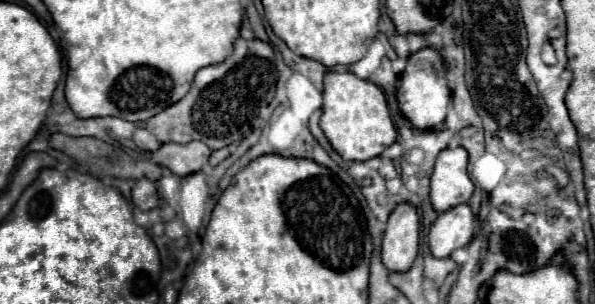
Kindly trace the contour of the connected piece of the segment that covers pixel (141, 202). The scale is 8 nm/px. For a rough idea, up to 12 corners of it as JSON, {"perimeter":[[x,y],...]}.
{"perimeter":[[140,178],[132,188],[132,202],[140,210],[158,206],[156,184]]}

